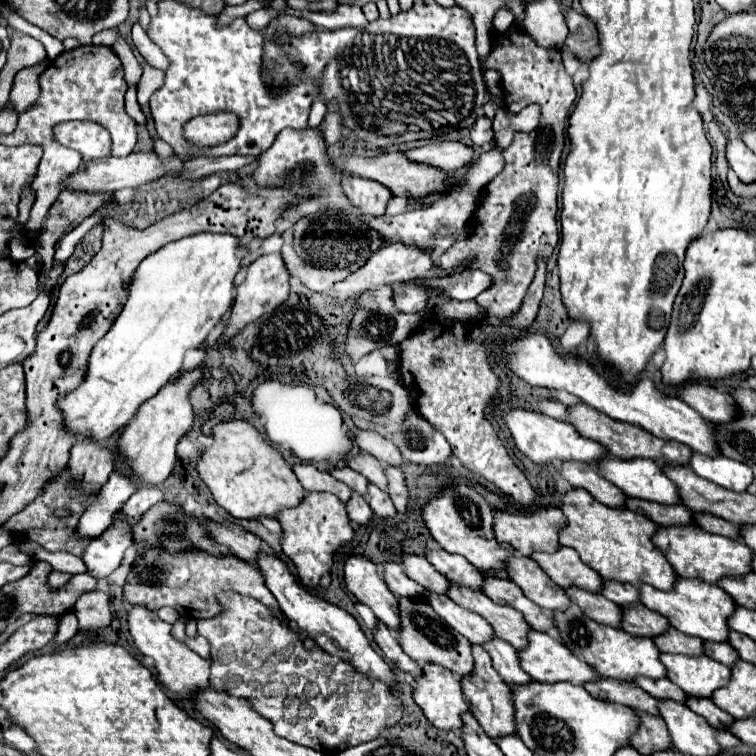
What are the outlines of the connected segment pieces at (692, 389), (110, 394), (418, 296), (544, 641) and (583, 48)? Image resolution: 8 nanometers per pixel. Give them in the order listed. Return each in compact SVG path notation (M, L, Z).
M706 382L686 384L686 388L678 390L678 398L690 404L690 408L694 408L704 420L712 424L724 424L738 416L732 396L708 386Z
M194 234L166 244L138 266L128 288L130 298L108 334L92 348L82 384L70 394L58 398L66 432L76 438L92 438L102 442L116 430L124 428L128 420L134 418L142 402L158 394L158 390L180 370L184 354L190 348L198 348L218 324L222 314L232 306L234 276L242 266L240 252L242 248L234 236Z
M394 284L392 294L394 294L392 298L394 306L400 312L418 312L430 300L430 294L426 294L424 290L418 290L412 284Z
M530 630L528 646L518 652L520 666L538 682L572 682L582 686L596 680L596 672L578 660L564 644L556 642L546 632Z
M576 10L568 12L566 24L570 28L570 34L564 42L564 48L576 52L582 58L582 62L590 62L594 56L598 56L600 46L598 46L596 26L584 14L578 14Z

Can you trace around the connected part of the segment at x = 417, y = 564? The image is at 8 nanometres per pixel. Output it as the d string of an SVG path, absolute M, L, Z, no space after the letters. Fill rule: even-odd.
M408 554L408 556L402 558L400 564L402 564L404 572L406 572L412 580L416 580L418 584L422 584L426 590L446 594L446 590L448 590L448 580L446 580L424 556Z

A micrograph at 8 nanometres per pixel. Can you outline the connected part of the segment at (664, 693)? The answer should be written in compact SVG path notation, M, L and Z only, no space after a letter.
M662 678L662 680L636 680L636 684L646 690L650 696L654 696L656 700L662 700L662 698L670 698L670 700L676 700L676 702L686 702L686 694L682 688L678 688L674 682L670 682L668 678Z

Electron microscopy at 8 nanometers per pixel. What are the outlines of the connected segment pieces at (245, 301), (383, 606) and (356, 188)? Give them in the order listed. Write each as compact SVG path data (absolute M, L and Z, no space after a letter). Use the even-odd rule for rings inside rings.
M274 252L274 254L266 254L266 256L260 256L258 260L254 260L250 266L248 266L248 272L246 272L246 278L244 282L238 286L238 296L236 296L236 304L232 308L232 316L228 320L228 326L224 330L224 338L230 338L234 336L234 332L238 332L240 328L244 328L246 324L254 322L256 318L264 316L264 314L270 314L274 312L278 306L282 306L288 298L288 290L290 290L290 284L288 284L288 268L282 260L282 254L280 252Z
M350 556L344 566L344 582L346 588L364 604L372 608L376 618L384 622L390 630L400 628L398 616L398 600L388 590L386 582L376 572L376 566L360 556Z
M342 176L342 190L348 200L366 216L382 216L386 212L392 192L372 180L358 176Z

